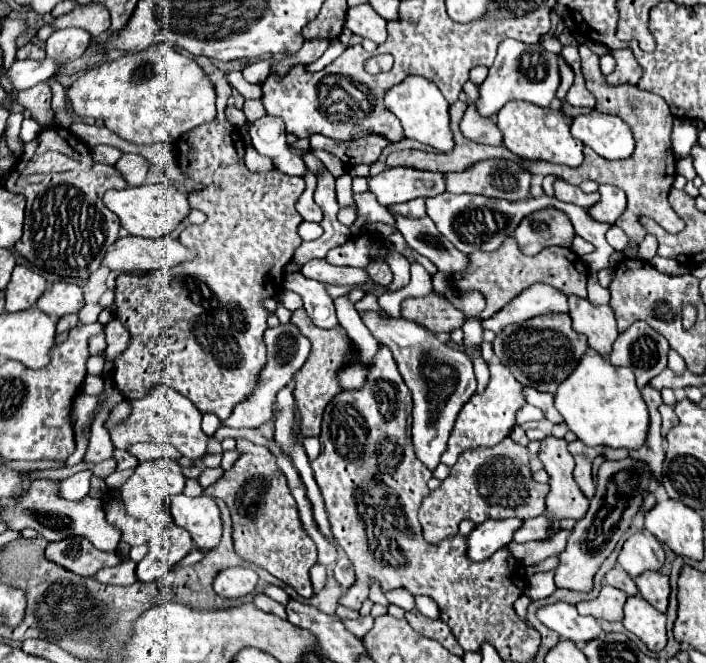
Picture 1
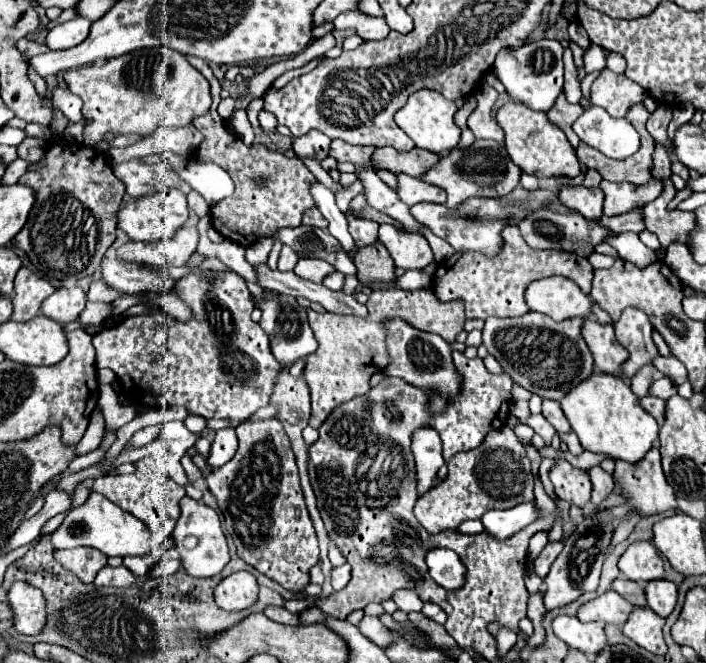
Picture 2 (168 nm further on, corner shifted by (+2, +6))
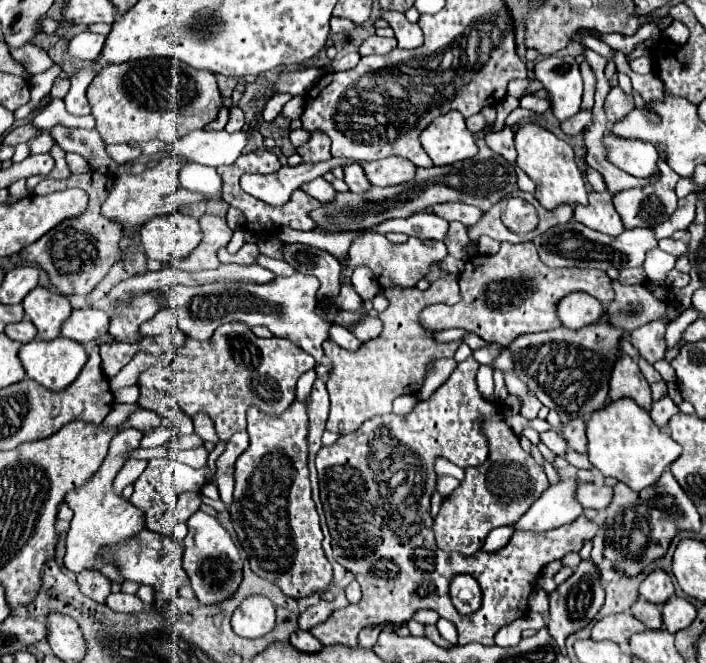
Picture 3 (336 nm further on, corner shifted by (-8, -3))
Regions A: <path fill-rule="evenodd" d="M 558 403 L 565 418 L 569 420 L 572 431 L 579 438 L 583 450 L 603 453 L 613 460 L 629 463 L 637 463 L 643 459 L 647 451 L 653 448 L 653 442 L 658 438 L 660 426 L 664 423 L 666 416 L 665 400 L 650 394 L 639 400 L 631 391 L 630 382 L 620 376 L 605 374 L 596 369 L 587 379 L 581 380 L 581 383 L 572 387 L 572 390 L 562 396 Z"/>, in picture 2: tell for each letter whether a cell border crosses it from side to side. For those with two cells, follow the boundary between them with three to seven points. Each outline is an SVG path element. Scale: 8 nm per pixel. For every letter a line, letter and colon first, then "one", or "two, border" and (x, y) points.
A: two, border (640, 400), (640, 405), (660, 425)

